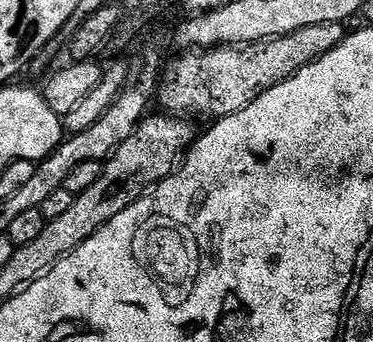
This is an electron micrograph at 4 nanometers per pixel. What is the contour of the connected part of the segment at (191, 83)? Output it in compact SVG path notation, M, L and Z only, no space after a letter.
M342 23L335 24L311 24L311 28L299 28L299 32L291 32L282 38L268 38L266 42L255 42L248 46L214 46L212 48L193 48L188 52L181 52L181 55L170 64L169 67L164 67L163 77L159 82L159 102L161 98L160 109L164 113L175 118L187 118L190 120L198 120L197 118L209 118L208 120L216 120L226 118L235 112L239 112L243 108L247 108L247 104L251 104L263 92L267 92L271 88L275 88L275 84L279 84L283 80L287 80L291 76L298 74L307 64L311 64L315 60L319 60L327 52L331 52L331 48L335 48L345 38L347 33L346 27Z

